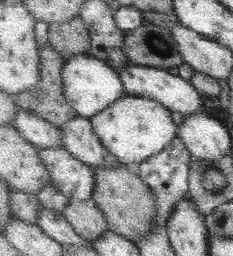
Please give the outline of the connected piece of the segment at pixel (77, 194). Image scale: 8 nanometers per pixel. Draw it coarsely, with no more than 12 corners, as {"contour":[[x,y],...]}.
{"contour":[[66,148],[39,149],[52,185],[70,199],[90,200],[92,166]]}

